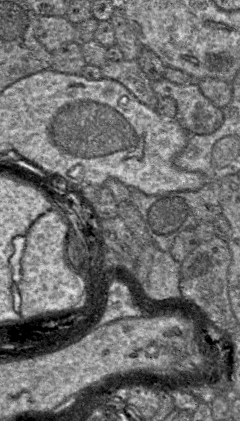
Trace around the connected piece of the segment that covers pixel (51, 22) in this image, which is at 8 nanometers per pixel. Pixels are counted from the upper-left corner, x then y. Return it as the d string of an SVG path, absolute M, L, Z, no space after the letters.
M38 16L36 18L36 38L52 53L63 44L74 40L75 25L65 16Z

